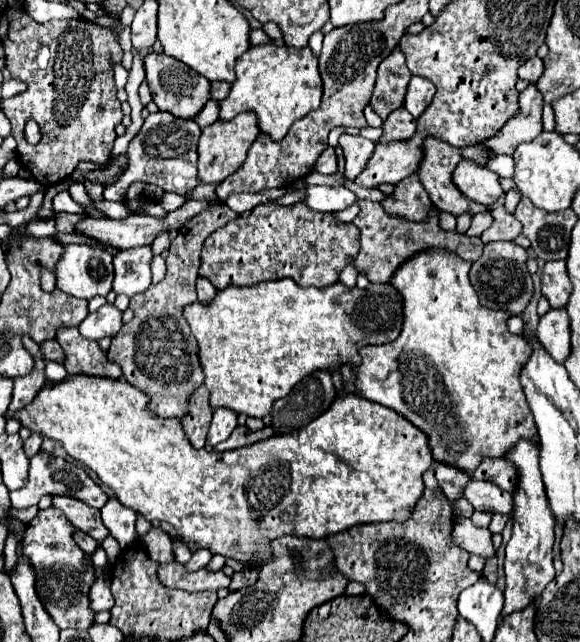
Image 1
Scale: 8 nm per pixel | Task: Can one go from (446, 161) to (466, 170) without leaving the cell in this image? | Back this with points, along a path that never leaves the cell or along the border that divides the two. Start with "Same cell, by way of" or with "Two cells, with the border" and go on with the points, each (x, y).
Two cells, with the border (462, 159), (452, 173), (454, 187), (457, 187), (458, 191), (463, 196), (466, 196), (466, 199), (478, 202), (489, 208)

